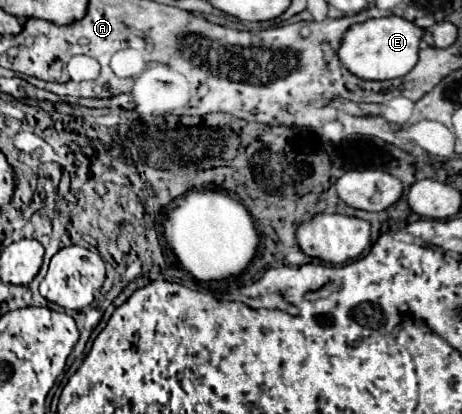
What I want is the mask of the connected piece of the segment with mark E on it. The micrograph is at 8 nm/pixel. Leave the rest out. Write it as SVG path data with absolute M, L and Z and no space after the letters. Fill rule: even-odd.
M399 16L389 18L373 18L363 24L355 24L347 30L343 44L339 48L339 58L353 72L355 76L363 80L391 80L405 76L405 72L411 72L417 64L419 48L421 48L421 36L423 30Z

